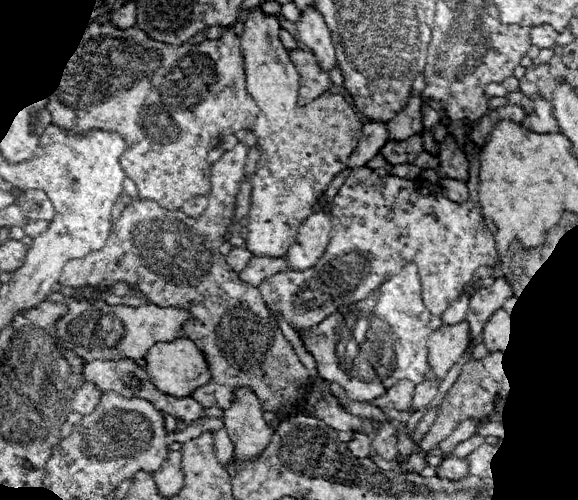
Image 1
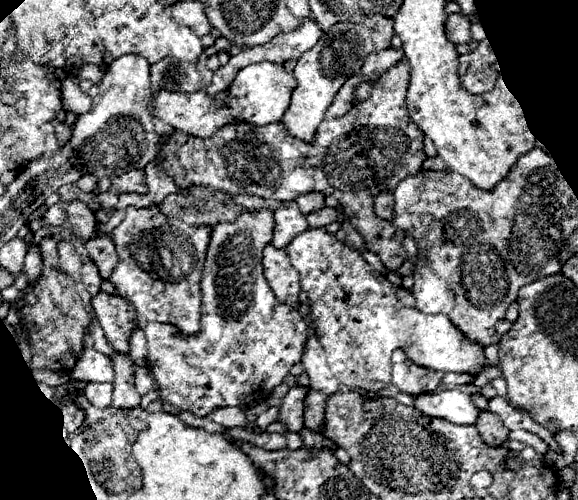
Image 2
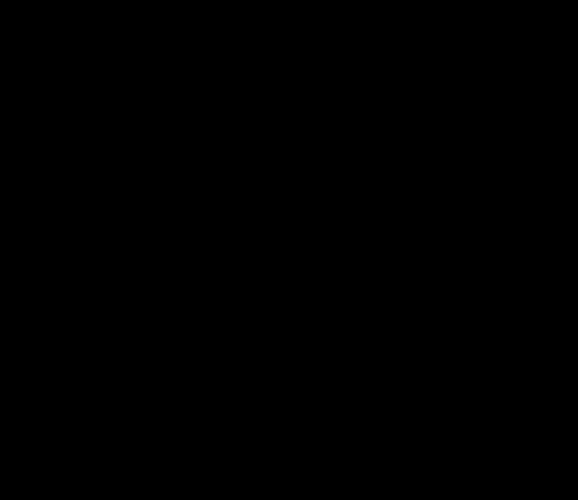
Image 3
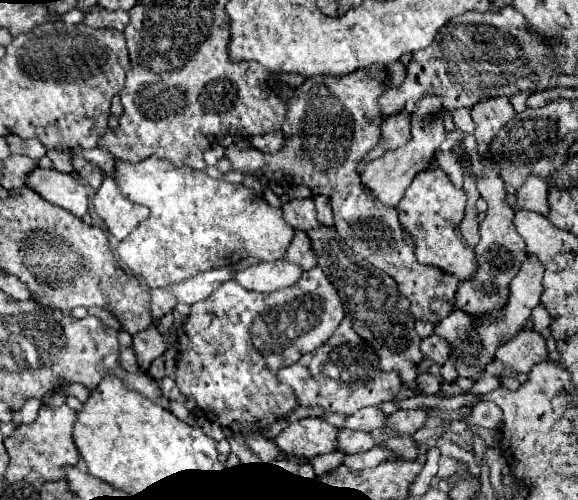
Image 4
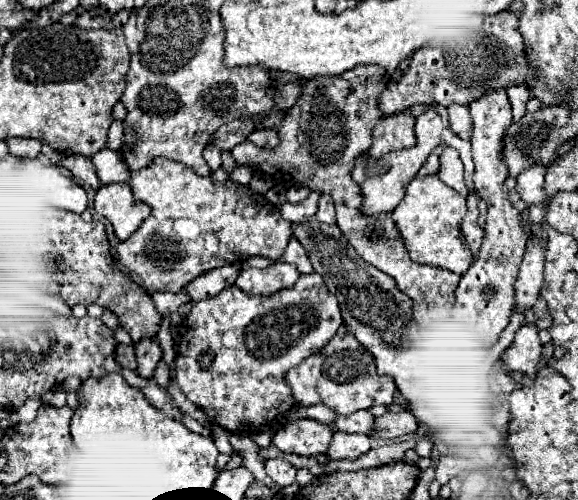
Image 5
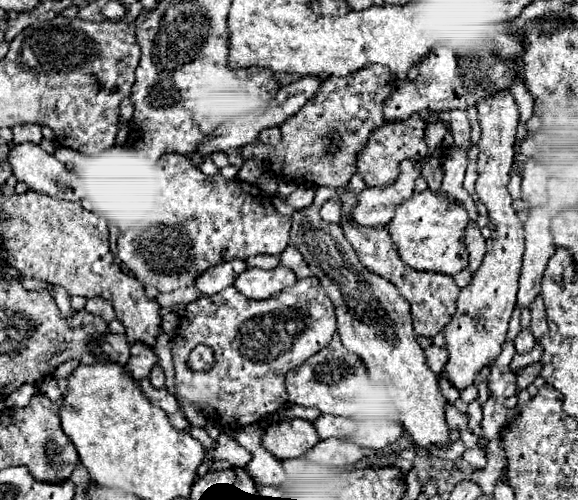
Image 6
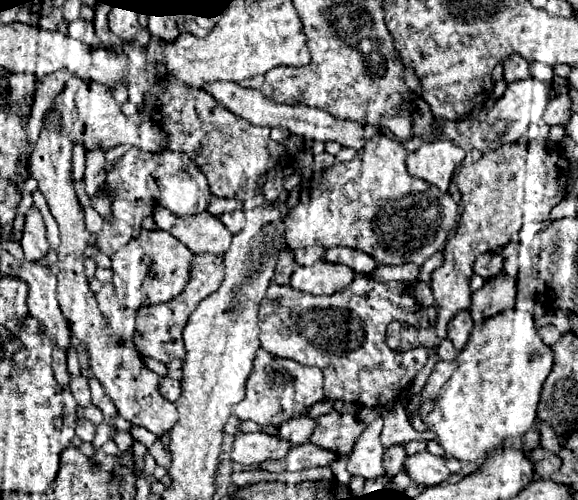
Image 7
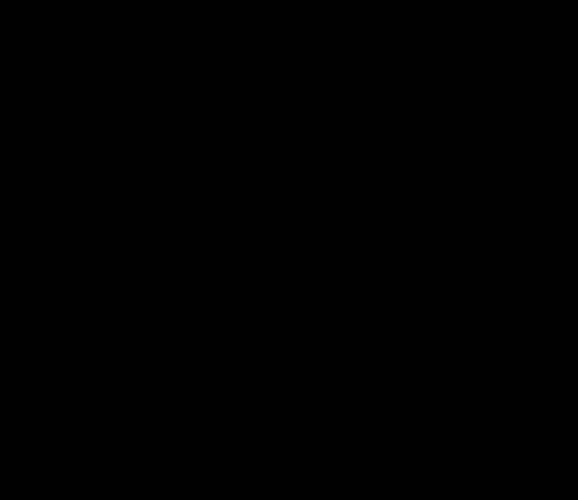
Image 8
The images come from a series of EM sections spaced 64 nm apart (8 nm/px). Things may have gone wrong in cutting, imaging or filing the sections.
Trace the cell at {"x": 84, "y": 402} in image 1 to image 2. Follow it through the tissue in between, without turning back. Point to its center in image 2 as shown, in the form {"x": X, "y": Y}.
{"x": 296, "y": 2}

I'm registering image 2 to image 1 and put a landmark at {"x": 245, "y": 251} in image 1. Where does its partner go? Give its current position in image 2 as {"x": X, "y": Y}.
{"x": 315, "y": 215}

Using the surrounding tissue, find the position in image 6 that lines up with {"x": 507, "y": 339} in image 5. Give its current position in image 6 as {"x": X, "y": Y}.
{"x": 503, "y": 348}

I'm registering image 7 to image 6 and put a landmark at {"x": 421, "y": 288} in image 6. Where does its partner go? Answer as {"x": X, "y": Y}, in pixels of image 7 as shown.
{"x": 169, "y": 318}

